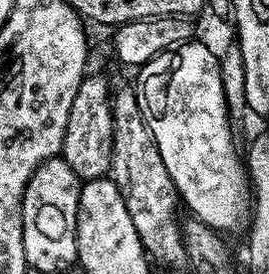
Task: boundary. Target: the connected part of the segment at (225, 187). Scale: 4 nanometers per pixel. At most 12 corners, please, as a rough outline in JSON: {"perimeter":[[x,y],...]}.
{"perimeter":[[181,42],[139,68],[138,109],[195,218],[229,233],[250,180],[221,60]]}

